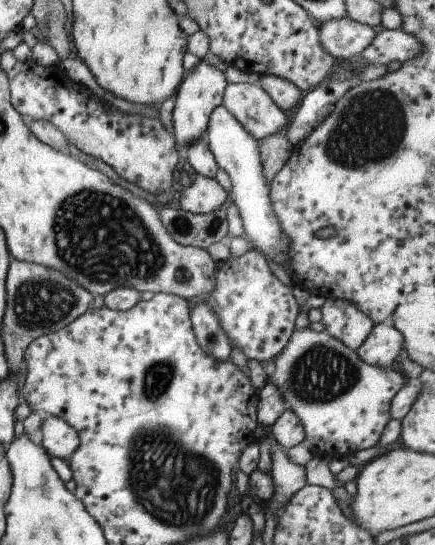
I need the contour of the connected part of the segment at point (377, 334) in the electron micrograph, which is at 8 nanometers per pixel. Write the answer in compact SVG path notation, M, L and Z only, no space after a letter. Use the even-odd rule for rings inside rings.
M380 322L373 325L364 342L354 352L368 366L390 369L398 360L402 348L400 332L392 326L391 322Z

